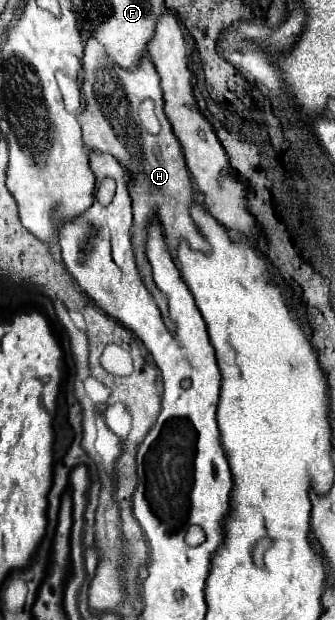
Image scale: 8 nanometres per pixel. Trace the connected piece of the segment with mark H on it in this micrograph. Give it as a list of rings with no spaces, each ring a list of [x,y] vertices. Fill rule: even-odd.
[[[92,35],[84,47],[82,95],[86,99],[86,109],[78,117],[80,117],[80,125],[82,125],[84,145],[94,151],[100,151],[100,153],[114,155],[132,173],[130,197],[132,197],[132,209],[134,209],[134,225],[132,225],[134,259],[136,259],[136,265],[138,265],[138,271],[142,275],[146,289],[152,293],[154,301],[158,303],[158,307],[172,331],[174,327],[168,321],[166,299],[154,287],[154,281],[150,275],[150,263],[146,263],[146,257],[144,257],[146,223],[150,221],[152,213],[156,211],[158,219],[162,223],[166,241],[170,243],[170,251],[176,251],[180,239],[186,239],[190,243],[190,247],[196,251],[208,251],[210,245],[202,239],[202,235],[198,233],[198,229],[188,213],[188,209],[194,201],[194,191],[192,191],[190,175],[188,175],[188,169],[184,163],[182,147],[172,131],[168,117],[164,115],[160,77],[148,55],[142,55],[142,59],[136,63],[134,69],[124,69],[118,63],[110,61],[108,55],[104,53],[104,47],[100,45],[100,41]],[[143,102],[154,109],[160,126],[162,123],[158,133],[149,132],[140,123],[138,111]]]

